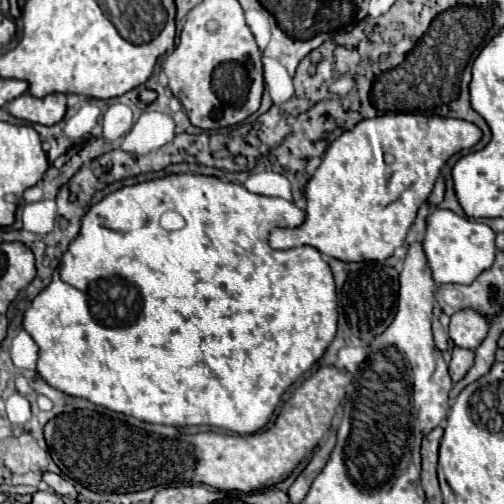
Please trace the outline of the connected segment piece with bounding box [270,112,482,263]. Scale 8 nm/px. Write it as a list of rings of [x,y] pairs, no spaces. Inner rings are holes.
[[[388,112],[356,123],[350,131],[344,131],[328,145],[320,167],[308,179],[304,189],[306,221],[296,229],[274,229],[270,233],[270,247],[292,249],[298,245],[310,245],[322,255],[346,263],[388,259],[394,249],[404,243],[416,211],[428,199],[446,159],[464,147],[474,147],[480,139],[482,131],[474,123],[438,115]]]

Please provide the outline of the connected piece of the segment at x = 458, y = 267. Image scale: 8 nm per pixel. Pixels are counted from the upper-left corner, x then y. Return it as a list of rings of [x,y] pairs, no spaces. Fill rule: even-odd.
[[[434,209],[426,219],[426,233],[422,239],[422,247],[432,271],[432,279],[438,285],[446,283],[462,283],[470,285],[482,271],[490,269],[496,257],[494,231],[478,221],[468,221],[458,217],[448,209]]]

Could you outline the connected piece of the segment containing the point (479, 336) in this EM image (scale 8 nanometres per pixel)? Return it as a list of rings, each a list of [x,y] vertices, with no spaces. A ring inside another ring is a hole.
[[[460,309],[452,315],[448,335],[454,345],[464,349],[476,349],[484,341],[488,327],[488,317],[482,317],[482,313],[478,313],[476,309]]]

